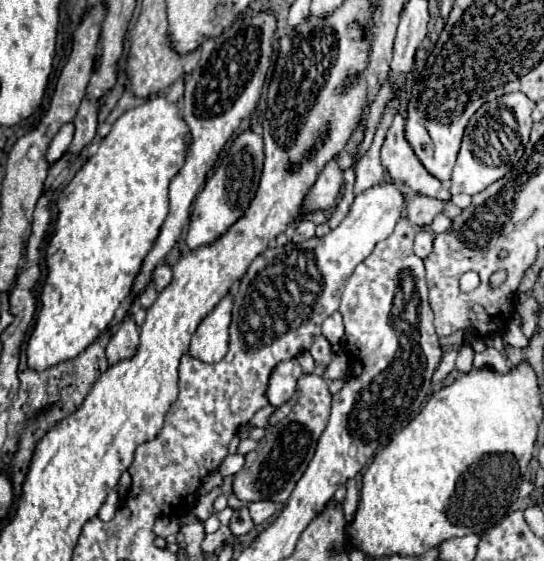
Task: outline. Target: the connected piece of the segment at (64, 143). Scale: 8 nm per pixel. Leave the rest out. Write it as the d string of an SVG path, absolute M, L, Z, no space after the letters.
M65 123L59 129L59 133L53 137L53 141L51 141L49 149L47 149L47 155L45 155L45 159L47 159L49 165L57 163L69 151L69 145L73 141L73 135L75 135L75 125L73 123Z

